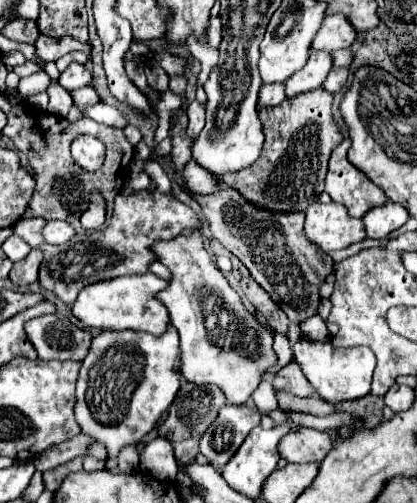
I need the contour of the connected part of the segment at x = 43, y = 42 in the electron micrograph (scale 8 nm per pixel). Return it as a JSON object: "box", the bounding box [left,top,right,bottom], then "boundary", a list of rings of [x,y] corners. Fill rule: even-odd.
{"box":[36,35,86,61],"boundary":[[[40,35],[38,41],[36,41],[36,53],[42,61],[58,61],[66,53],[84,51],[84,47],[86,47],[86,43],[80,43],[72,37],[54,39],[54,37],[48,37],[48,35]]]}

